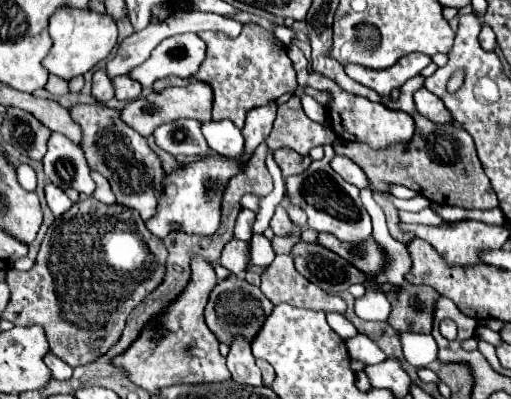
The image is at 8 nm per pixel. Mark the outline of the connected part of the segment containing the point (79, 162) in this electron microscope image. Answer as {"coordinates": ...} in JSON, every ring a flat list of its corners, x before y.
{"coordinates":[[51,132,47,154,43,156,43,166,47,178,63,190,75,188,85,194,91,194,95,190,95,182,91,178,91,170,81,146,69,140,65,134]]}

